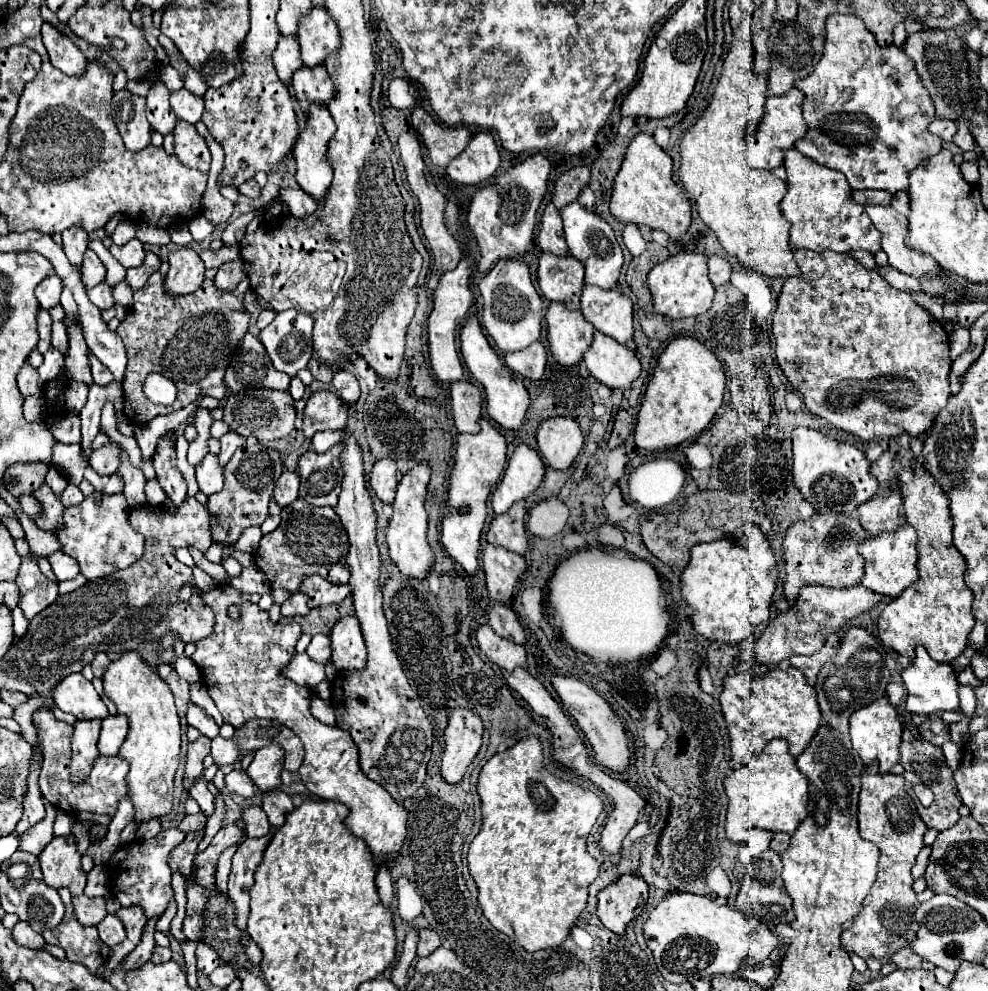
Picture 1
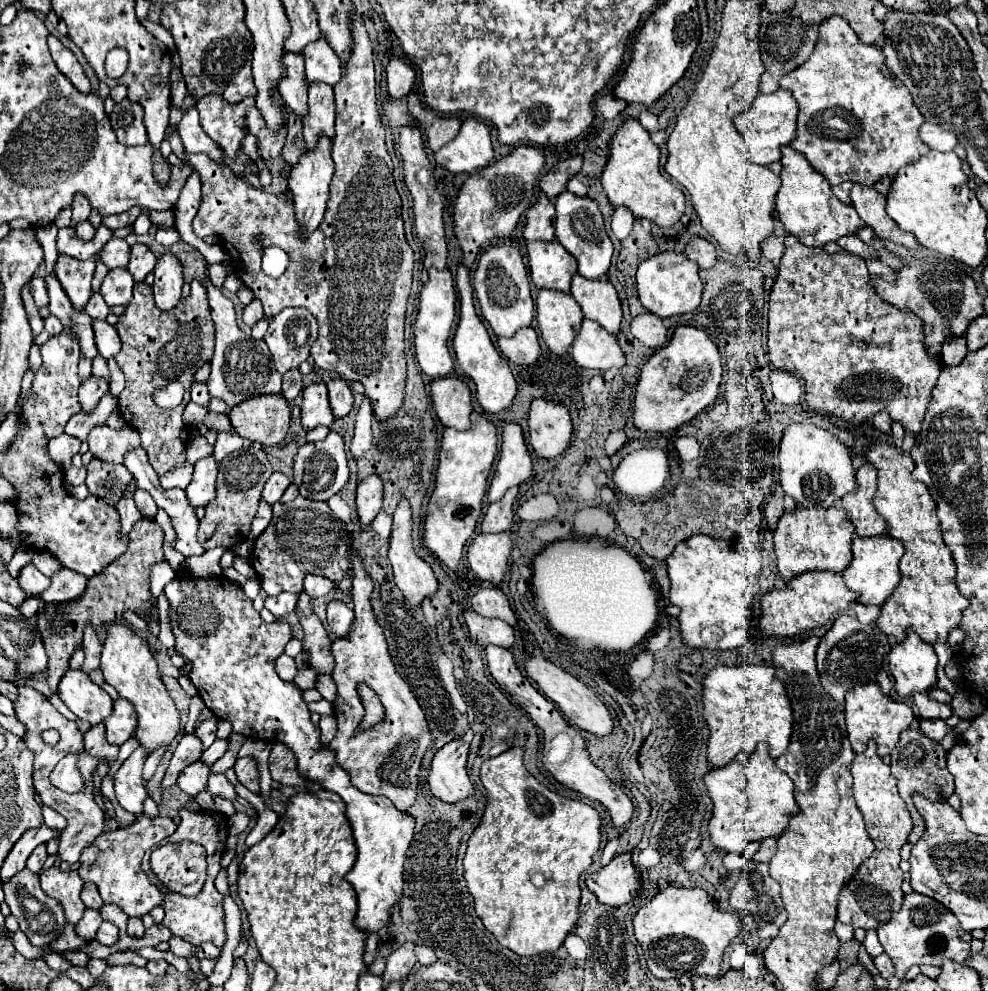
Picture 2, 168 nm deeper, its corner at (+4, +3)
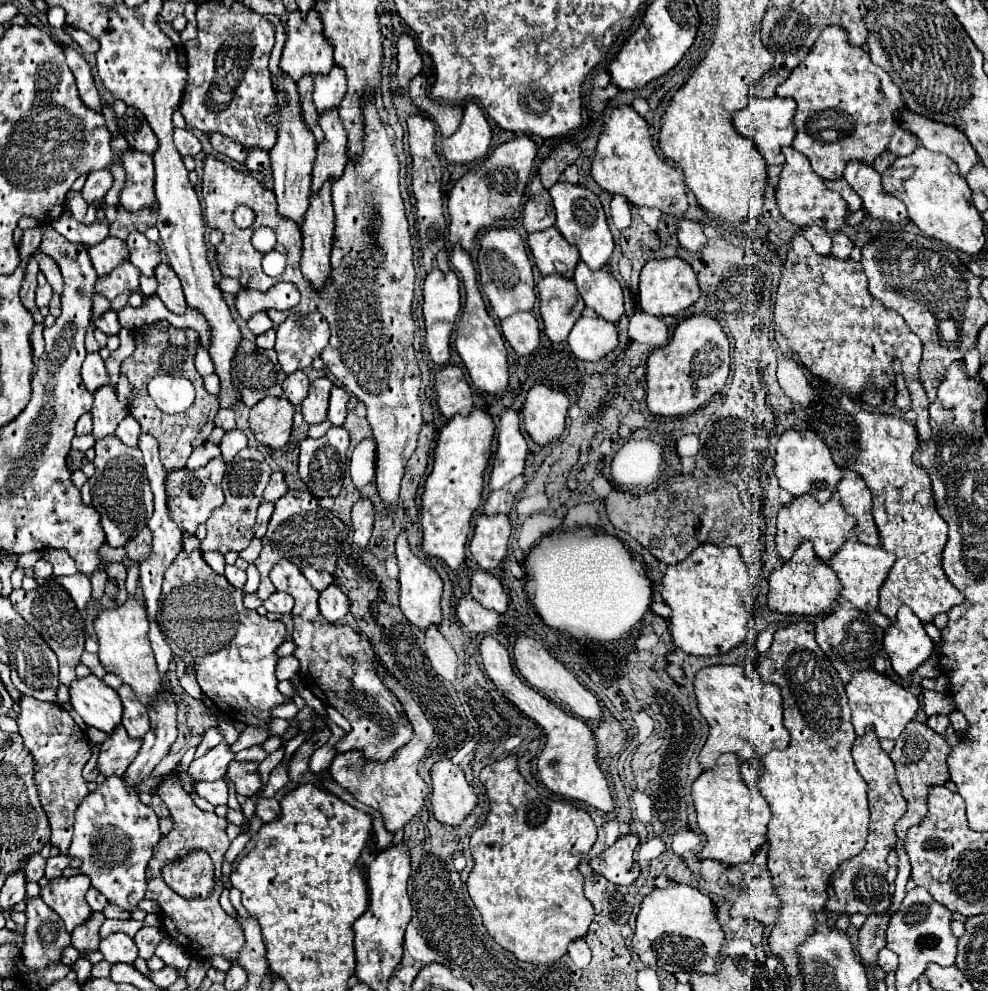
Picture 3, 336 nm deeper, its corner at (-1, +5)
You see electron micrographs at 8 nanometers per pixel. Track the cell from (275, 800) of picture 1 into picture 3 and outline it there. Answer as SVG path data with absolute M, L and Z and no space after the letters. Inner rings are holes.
M253 746L235 754L235 760L243 760L243 762L263 762L265 758L267 758L267 752L261 746Z

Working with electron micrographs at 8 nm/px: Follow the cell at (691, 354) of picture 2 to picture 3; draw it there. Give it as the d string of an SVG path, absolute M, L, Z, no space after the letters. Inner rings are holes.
M699 314L683 320L675 330L673 338L653 350L647 358L647 408L659 416L683 416L695 412L715 396L729 376L729 340L721 324Z

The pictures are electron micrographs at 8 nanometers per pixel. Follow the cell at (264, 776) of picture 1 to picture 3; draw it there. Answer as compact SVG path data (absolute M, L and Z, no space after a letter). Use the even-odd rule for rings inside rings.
M233 760L227 768L227 778L233 782L237 794L247 796L247 798L257 794L263 786L255 762L235 762Z

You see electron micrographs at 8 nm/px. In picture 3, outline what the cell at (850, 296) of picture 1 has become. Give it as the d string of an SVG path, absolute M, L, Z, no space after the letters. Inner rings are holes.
M797 236L787 254L775 308L775 340L779 350L785 356L795 356L811 374L837 384L849 396L857 396L867 384L881 390L895 384L893 358L901 358L905 384L913 400L911 408L921 410L921 406L929 406L919 380L922 342L897 312L885 310L871 298L859 262L821 256L803 236Z

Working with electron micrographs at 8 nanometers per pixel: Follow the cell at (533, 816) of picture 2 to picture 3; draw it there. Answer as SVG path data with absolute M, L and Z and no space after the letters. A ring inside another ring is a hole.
M515 756L485 766L479 780L489 798L489 814L485 824L471 836L475 868L467 880L469 896L491 938L515 954L517 960L531 964L557 962L567 952L569 942L583 938L589 932L595 918L593 906L583 894L583 874L577 866L595 844L597 828L587 812L579 812L571 804L541 798L519 774Z

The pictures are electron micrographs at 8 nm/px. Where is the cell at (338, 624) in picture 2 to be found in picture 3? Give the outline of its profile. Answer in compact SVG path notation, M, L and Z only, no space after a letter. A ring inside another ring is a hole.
M331 584L319 592L319 612L325 620L333 624L341 622L341 618L349 612L349 598L341 592L337 584Z

